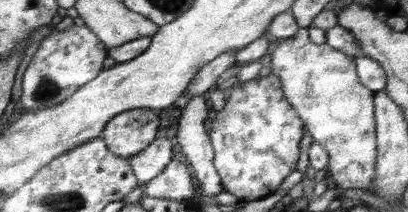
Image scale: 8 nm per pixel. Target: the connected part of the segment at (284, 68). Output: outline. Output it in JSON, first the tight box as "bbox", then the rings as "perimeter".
{"bbox":[266,27,378,190],"perimeter":[[[308,27],[299,28],[298,32],[292,37],[284,39],[271,55],[271,62],[269,64],[269,69],[266,73],[273,75],[278,75],[279,79],[282,80],[284,92],[286,92],[287,100],[290,100],[291,104],[294,106],[294,110],[299,116],[301,116],[303,123],[306,124],[309,135],[311,135],[311,140],[315,143],[321,144],[329,154],[328,162],[328,172],[330,173],[333,182],[336,186],[343,189],[348,188],[359,188],[359,190],[370,190],[372,182],[375,178],[375,154],[378,154],[378,150],[375,150],[375,122],[373,122],[373,92],[361,83],[357,74],[357,56],[351,56],[345,54],[343,51],[335,50],[335,47],[329,46],[327,43],[316,44],[309,39]]]}

